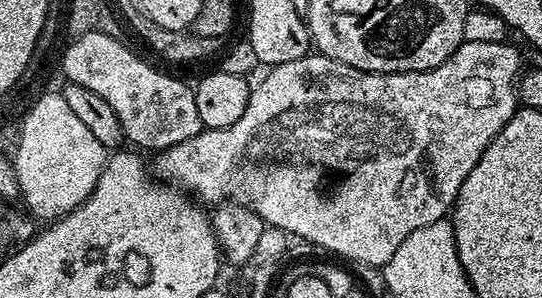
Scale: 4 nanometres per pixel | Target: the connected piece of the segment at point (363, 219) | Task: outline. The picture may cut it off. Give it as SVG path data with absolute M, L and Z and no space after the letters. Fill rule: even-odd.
M464 40L461 46L453 52L439 67L427 71L411 71L410 73L372 73L371 71L359 71L355 67L347 67L347 63L339 63L335 59L325 57L316 51L310 52L304 57L295 59L291 63L272 66L269 73L258 85L254 84L249 90L249 102L247 111L239 115L231 127L226 129L202 128L199 135L191 139L183 139L183 143L175 143L170 149L162 149L151 161L151 169L162 182L174 187L186 187L198 202L206 206L220 206L232 199L234 202L246 205L253 209L266 226L281 229L294 238L302 237L337 257L346 257L349 261L355 261L360 265L373 265L384 267L391 259L395 251L402 246L408 235L414 234L421 227L427 227L429 223L444 218L450 212L459 195L459 187L463 187L463 179L471 175L471 167L479 163L483 151L503 131L506 123L513 118L519 108L517 95L517 82L523 72L521 65L521 53L513 45L507 45L502 41L469 41ZM330 173L333 177L341 177L333 185L330 193L324 193L321 188L325 185L325 176Z

